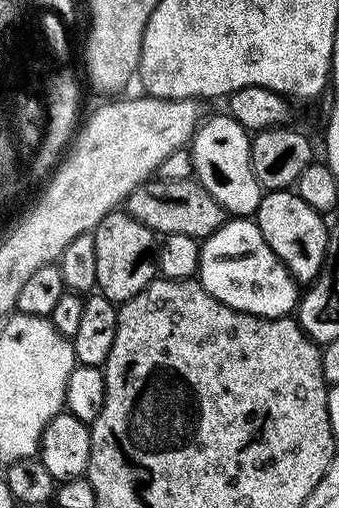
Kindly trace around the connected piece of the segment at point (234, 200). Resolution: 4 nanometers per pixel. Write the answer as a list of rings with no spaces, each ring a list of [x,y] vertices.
[[[220,112],[216,118],[209,118],[200,121],[199,129],[189,143],[194,177],[209,192],[209,196],[213,196],[213,200],[221,203],[228,215],[254,215],[259,207],[261,187],[257,176],[253,176],[251,134],[226,112]]]

